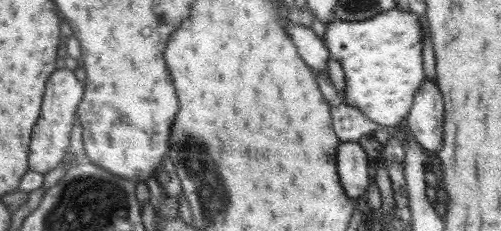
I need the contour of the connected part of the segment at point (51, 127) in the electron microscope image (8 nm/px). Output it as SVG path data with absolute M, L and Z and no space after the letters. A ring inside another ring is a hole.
M66 68L56 70L50 76L50 80L46 82L46 92L44 92L44 100L42 100L42 120L38 120L38 128L34 128L34 152L30 152L30 170L46 174L63 161L70 145L74 114L82 94L84 94L84 88L72 70L66 70Z

